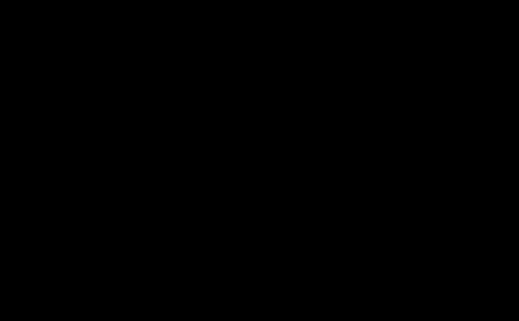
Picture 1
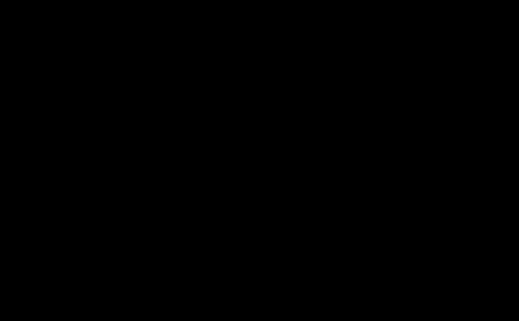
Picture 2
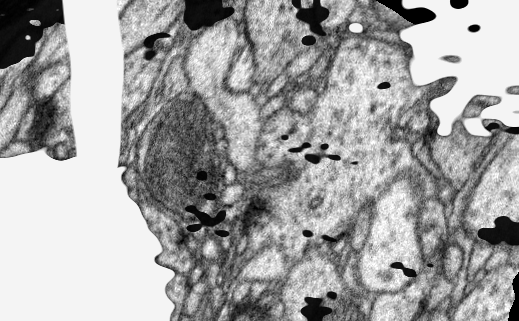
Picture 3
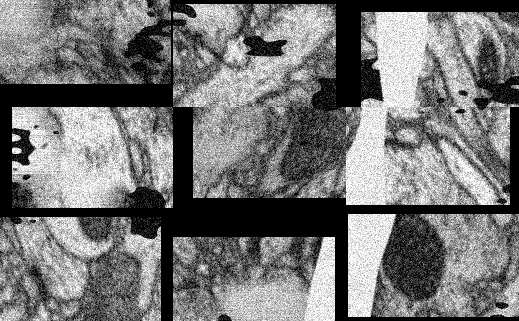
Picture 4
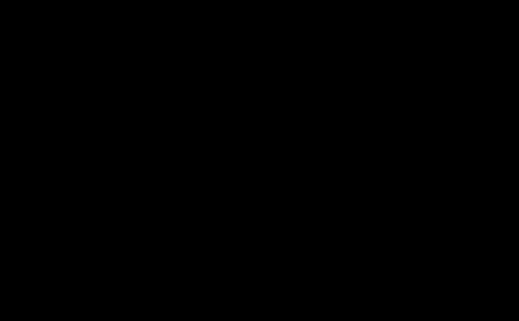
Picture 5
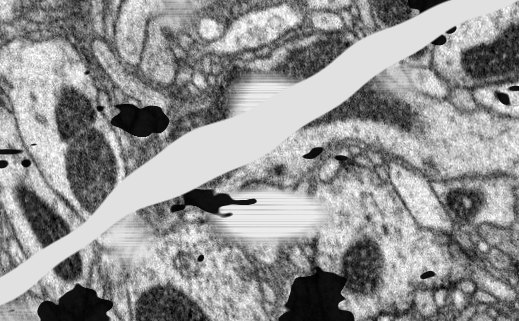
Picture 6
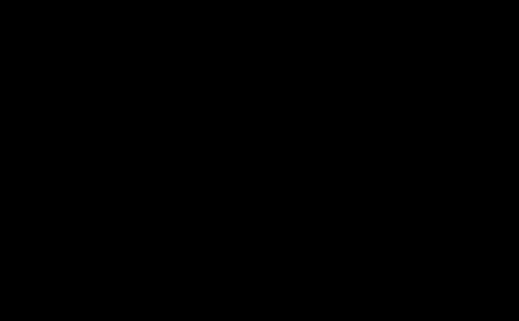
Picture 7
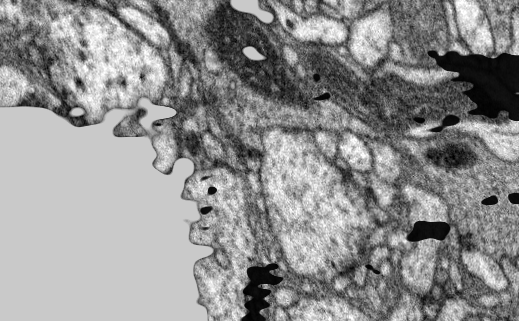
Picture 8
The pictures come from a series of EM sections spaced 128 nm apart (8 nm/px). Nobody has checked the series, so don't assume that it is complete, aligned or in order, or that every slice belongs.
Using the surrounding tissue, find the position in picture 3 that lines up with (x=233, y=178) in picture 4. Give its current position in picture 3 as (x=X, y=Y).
(x=270, y=216)

